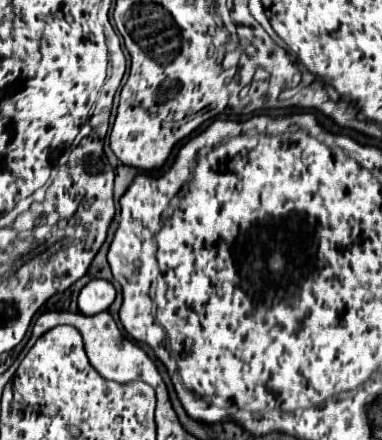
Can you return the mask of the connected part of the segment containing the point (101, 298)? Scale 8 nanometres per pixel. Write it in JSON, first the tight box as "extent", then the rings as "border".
{"extent":[78,280,116,316],"border":[[[90,280],[78,296],[78,308],[84,316],[94,316],[110,308],[116,298],[116,288],[108,280]]]}

